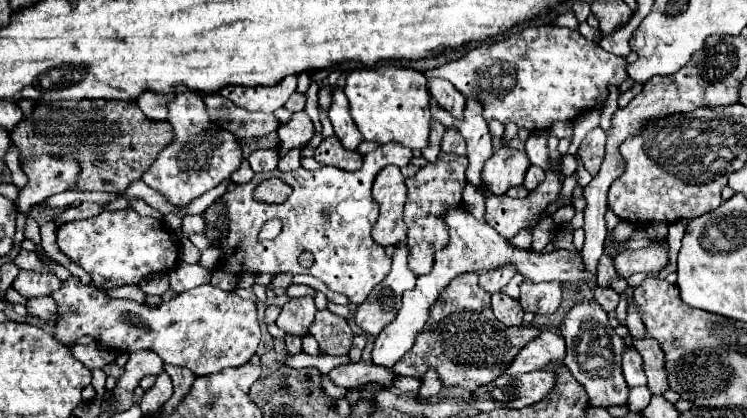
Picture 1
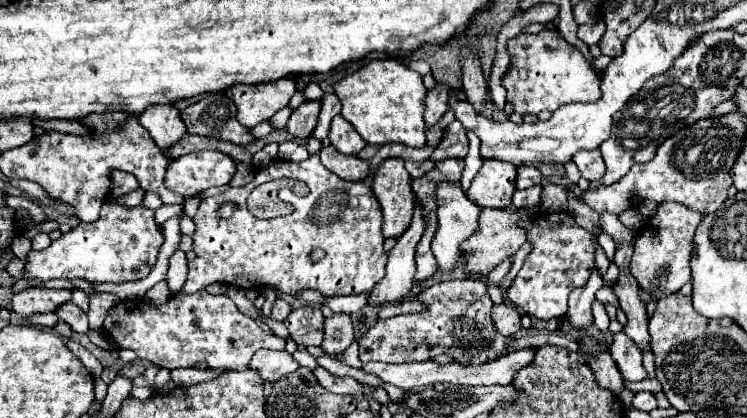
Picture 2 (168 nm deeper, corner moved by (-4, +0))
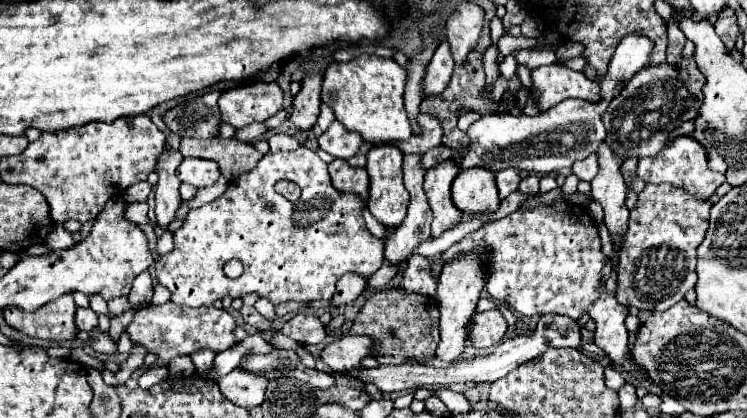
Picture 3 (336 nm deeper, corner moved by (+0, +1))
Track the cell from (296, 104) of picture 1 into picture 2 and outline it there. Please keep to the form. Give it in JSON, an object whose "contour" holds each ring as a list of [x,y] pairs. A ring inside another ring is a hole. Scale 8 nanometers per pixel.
{"contour":[[[286,106],[286,108],[278,110],[278,112],[270,118],[270,124],[272,124],[272,126],[276,126],[276,128],[286,128],[286,122],[288,122],[290,114],[292,114],[292,108],[290,108],[290,106]]]}

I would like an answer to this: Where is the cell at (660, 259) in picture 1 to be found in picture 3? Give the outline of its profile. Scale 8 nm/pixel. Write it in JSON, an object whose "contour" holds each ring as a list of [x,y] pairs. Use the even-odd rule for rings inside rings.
{"contour":[[[660,183],[660,185],[646,185],[644,191],[638,193],[638,205],[630,209],[628,229],[620,237],[620,263],[618,263],[618,285],[616,285],[616,299],[626,307],[638,307],[640,311],[666,311],[678,301],[684,299],[686,291],[694,289],[696,277],[696,247],[704,241],[708,229],[710,209],[716,203],[714,197],[702,199],[688,193],[682,187]]]}

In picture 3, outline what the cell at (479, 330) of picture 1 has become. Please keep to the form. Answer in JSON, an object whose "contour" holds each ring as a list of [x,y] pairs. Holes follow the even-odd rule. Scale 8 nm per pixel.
{"contour":[[[344,335],[342,339],[336,339],[328,343],[320,351],[320,359],[336,373],[342,369],[352,369],[354,365],[360,365],[362,357],[370,357],[372,339],[362,335]]]}

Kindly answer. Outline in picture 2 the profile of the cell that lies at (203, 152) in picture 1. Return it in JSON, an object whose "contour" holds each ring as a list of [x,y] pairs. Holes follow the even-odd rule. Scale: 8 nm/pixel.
{"contour":[[[218,150],[190,152],[174,158],[166,168],[164,186],[184,198],[204,192],[212,186],[224,186],[236,172],[236,160]]]}

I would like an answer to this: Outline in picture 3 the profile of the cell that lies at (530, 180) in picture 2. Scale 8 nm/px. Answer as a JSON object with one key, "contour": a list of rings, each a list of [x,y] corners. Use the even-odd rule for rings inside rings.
{"contour":[[[502,169],[496,173],[496,187],[502,199],[508,197],[512,191],[516,191],[518,183],[520,183],[520,175],[516,169]]]}

